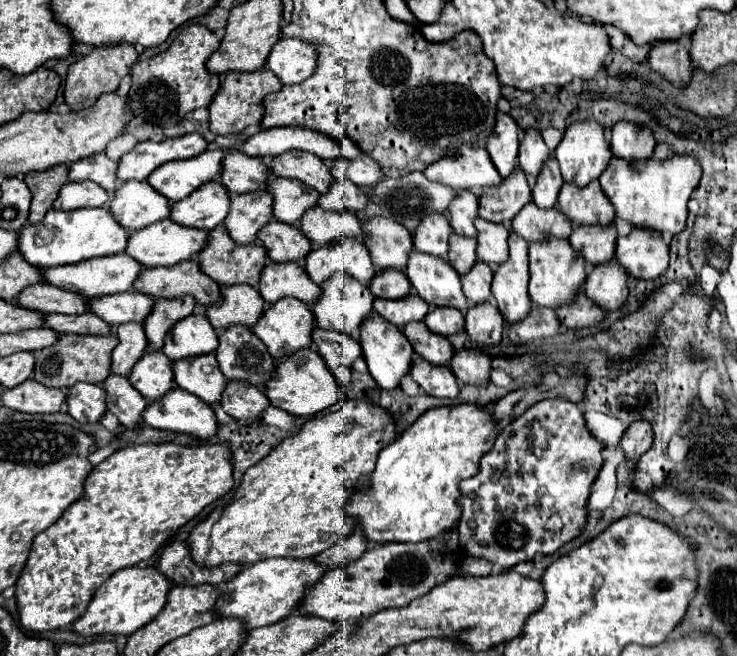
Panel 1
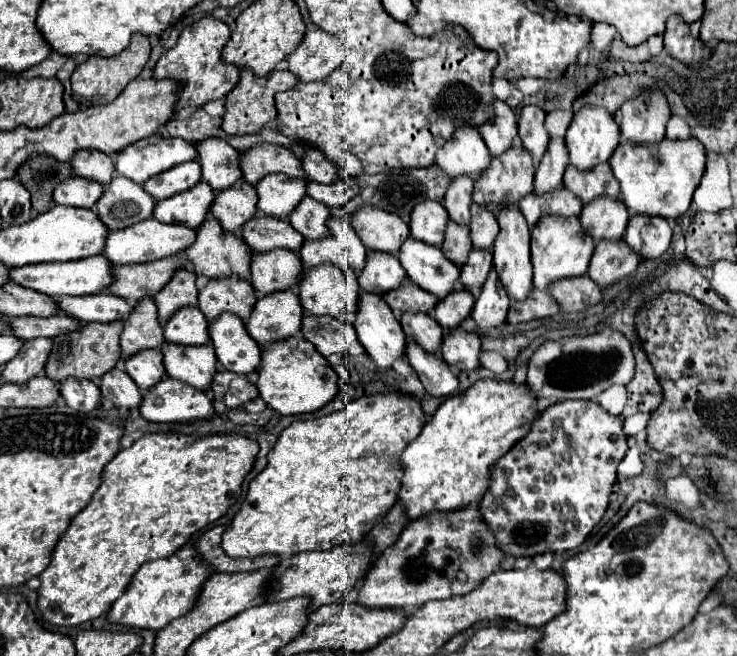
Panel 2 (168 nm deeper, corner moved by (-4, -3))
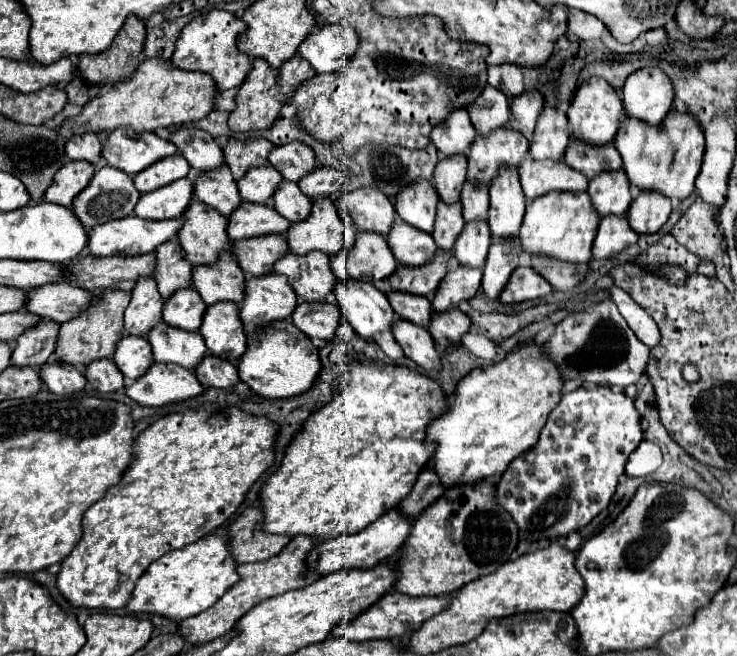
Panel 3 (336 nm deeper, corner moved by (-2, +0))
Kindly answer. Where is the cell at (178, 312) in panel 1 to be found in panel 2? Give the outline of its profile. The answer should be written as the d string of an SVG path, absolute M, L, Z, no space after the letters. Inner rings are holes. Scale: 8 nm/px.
M177 270L173 278L167 282L165 288L159 290L155 296L155 302L159 306L159 320L161 324L167 324L167 320L183 306L195 306L197 304L197 286L195 286L195 272L191 270Z

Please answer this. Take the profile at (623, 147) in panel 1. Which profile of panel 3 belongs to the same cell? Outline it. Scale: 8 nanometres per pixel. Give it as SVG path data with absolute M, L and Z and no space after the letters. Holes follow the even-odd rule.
M645 67L631 73L623 85L623 107L649 127L659 127L673 103L671 79L657 67Z

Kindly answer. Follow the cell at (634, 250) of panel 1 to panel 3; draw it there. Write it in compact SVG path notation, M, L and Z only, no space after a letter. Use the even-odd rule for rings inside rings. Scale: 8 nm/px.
M639 193L627 211L627 221L637 235L657 233L669 219L673 205L659 193Z

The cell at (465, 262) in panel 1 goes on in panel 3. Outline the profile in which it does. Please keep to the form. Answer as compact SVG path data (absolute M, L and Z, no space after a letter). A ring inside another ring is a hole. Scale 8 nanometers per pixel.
M439 203L439 211L437 211L437 219L435 219L435 229L433 229L433 239L437 243L439 249L443 251L451 251L455 247L455 241L459 237L459 233L463 231L465 221L461 215L461 205L453 203Z

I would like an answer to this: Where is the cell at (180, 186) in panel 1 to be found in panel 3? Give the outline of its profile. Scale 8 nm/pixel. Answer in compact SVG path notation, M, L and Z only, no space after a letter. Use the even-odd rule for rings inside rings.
M171 155L169 159L161 159L161 161L153 163L139 175L133 175L133 181L141 193L149 193L149 191L169 185L181 177L187 177L187 173L189 173L187 159L183 159L183 155Z

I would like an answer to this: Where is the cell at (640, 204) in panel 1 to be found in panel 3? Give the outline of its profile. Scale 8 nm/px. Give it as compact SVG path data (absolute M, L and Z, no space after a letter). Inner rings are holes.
M671 111L659 129L647 127L637 119L627 119L619 129L619 135L615 135L613 145L623 157L623 171L631 187L637 187L639 191L659 191L673 203L679 203L693 193L693 185L703 161L705 139L703 129L695 119L691 119L691 115L679 115L677 111Z

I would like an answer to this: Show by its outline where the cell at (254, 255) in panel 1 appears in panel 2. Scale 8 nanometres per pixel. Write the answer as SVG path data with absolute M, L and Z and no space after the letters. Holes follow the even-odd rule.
M207 218L197 228L197 238L189 248L185 248L185 254L187 254L195 274L203 274L207 278L227 278L231 274L239 274L245 280L251 278L251 274L249 274L249 260L251 260L249 246L245 244L243 238L239 238L231 232L225 232L223 226L215 218L211 218L211 220Z

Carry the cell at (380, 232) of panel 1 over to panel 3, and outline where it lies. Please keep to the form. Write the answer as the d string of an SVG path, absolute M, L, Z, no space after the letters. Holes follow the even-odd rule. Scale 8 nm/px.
M369 187L345 193L339 205L349 213L357 231L371 231L383 237L389 235L391 225L397 217L393 203L385 195Z

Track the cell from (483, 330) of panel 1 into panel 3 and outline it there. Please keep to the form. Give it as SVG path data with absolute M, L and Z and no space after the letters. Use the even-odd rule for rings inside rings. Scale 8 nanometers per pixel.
M501 243L491 245L485 267L483 267L483 281L481 281L481 291L487 299L497 301L501 291L505 289L511 273L515 271L519 263L519 245L513 247L503 247Z

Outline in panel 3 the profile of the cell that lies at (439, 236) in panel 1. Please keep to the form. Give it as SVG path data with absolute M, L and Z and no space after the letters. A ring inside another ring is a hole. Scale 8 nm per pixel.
M417 181L417 183L407 185L397 195L395 211L405 223L425 233L431 233L439 201L441 199L429 181Z

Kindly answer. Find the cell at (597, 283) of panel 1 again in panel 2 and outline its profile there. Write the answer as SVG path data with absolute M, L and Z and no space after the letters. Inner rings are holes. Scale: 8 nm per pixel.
M601 240L595 246L589 276L597 282L599 288L607 288L625 274L633 274L639 266L639 256L629 248L629 244L621 240Z

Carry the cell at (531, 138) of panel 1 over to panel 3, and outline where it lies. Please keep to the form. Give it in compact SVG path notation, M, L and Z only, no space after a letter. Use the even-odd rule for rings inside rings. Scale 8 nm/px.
M537 91L521 93L519 97L513 99L509 127L519 131L519 133L523 133L527 137L527 141L531 141L535 125L537 125L537 119L539 119L539 113L543 111L543 107L545 107L543 97Z

